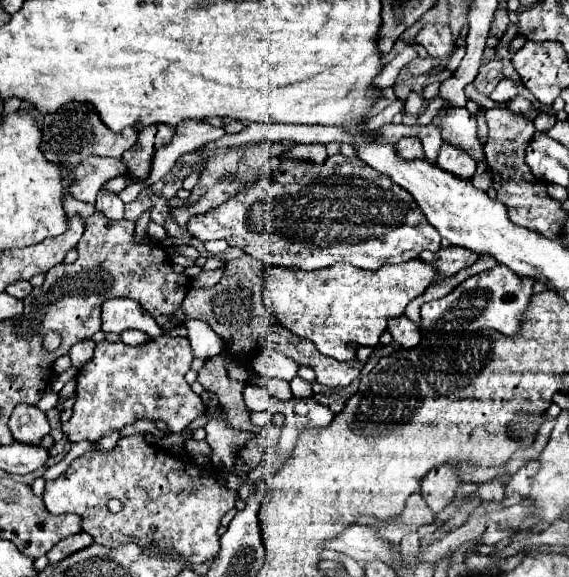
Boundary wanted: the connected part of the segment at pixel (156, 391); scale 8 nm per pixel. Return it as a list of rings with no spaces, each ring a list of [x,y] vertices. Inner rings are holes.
[[[167,334],[141,346],[107,340],[97,344],[93,360],[77,374],[73,416],[63,424],[69,442],[95,442],[109,430],[123,430],[135,420],[165,420],[173,432],[187,428],[195,418],[207,412],[203,400],[185,380],[193,358],[187,338],[173,338]]]

